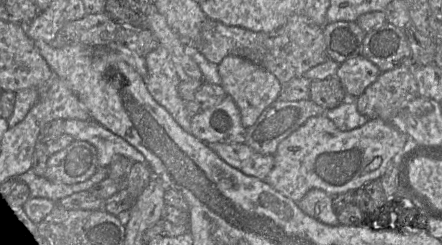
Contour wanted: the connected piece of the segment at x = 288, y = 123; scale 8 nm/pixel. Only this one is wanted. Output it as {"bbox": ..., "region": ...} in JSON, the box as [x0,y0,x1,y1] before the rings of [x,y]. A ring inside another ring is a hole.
{"bbox":[245,99,325,155],"region":[[[311,99],[276,100],[246,129],[245,143],[262,155],[274,155],[279,143],[309,118],[324,115],[325,109]]]}

